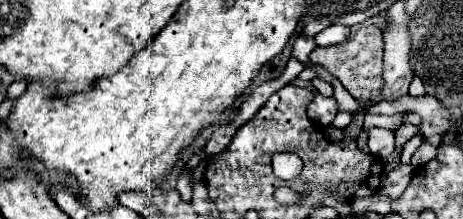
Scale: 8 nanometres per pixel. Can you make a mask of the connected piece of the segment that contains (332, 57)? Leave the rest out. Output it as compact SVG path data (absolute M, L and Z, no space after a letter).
M368 25L368 27L358 29L356 35L352 35L342 45L316 47L310 53L310 61L326 67L346 87L346 91L356 101L378 101L380 99L380 89L384 85L384 79L382 79L382 53L384 53L382 33L380 33L378 27Z

